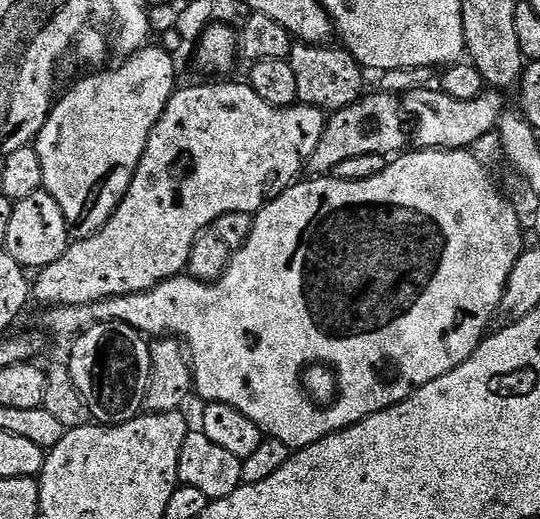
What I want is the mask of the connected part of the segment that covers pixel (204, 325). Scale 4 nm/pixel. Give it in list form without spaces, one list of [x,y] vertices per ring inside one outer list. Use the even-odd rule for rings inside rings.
[[[422,149],[412,152],[390,160],[384,171],[371,179],[338,181],[332,175],[321,175],[316,179],[309,179],[313,181],[302,180],[294,183],[284,193],[276,194],[257,210],[253,218],[251,239],[247,239],[245,246],[232,254],[225,273],[212,284],[196,281],[188,275],[178,275],[142,293],[108,297],[94,305],[59,305],[46,312],[49,314],[45,317],[44,328],[57,337],[73,339],[93,325],[104,321],[122,321],[142,335],[176,335],[187,346],[187,356],[193,367],[196,396],[201,396],[205,403],[218,401],[227,403],[227,407],[235,407],[235,411],[243,411],[243,415],[247,415],[247,419],[251,419],[251,423],[255,423],[255,427],[259,427],[265,437],[274,437],[287,443],[291,451],[305,449],[327,435],[338,433],[339,430],[351,427],[379,411],[398,405],[401,401],[406,401],[414,389],[422,389],[427,383],[459,367],[481,346],[493,320],[493,312],[499,307],[499,299],[503,299],[511,267],[515,267],[523,252],[521,217],[517,214],[516,207],[507,198],[501,197],[496,183],[489,178],[488,171],[481,166],[480,159],[473,151]],[[308,365],[326,365],[337,376],[337,394],[330,405],[316,405],[309,398],[309,393],[301,382],[301,376]]]

